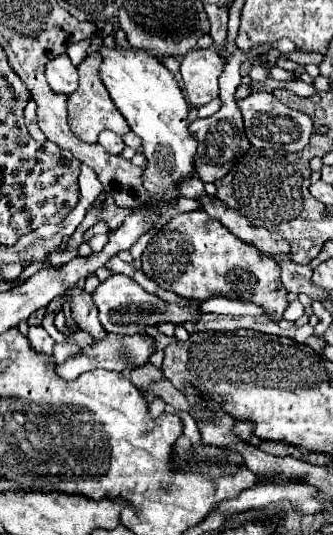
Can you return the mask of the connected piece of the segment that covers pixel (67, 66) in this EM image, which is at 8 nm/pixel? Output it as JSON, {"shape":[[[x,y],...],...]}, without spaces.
{"shape":[[[67,55],[51,59],[45,67],[45,77],[53,93],[69,95],[77,89],[77,69]]]}

